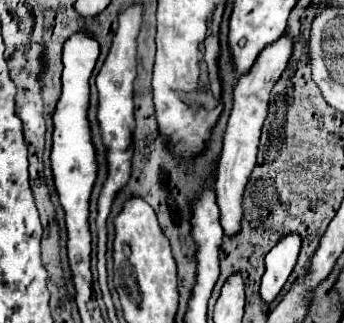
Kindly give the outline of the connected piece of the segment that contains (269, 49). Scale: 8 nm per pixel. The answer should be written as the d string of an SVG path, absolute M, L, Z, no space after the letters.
M283 33L273 45L267 45L263 53L257 57L253 63L253 69L245 75L239 77L235 85L235 97L233 97L233 111L229 117L225 141L223 141L223 155L219 161L217 169L217 183L215 183L215 195L217 195L217 205L221 211L221 227L225 237L235 237L241 229L241 219L243 219L243 193L245 185L249 183L251 171L255 167L257 159L257 149L259 149L259 137L261 137L261 127L267 117L269 109L269 99L271 99L271 89L283 75L287 61L293 53L295 37Z

